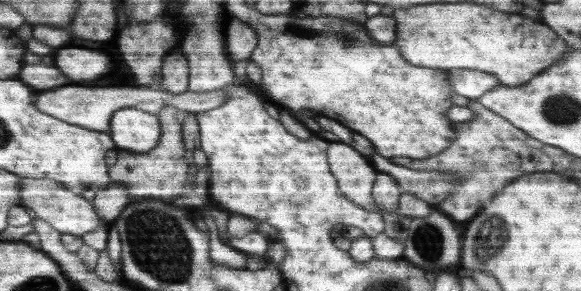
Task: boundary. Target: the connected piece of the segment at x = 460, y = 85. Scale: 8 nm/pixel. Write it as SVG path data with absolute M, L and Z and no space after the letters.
M464 68L451 69L449 81L455 93L470 99L478 99L485 92L501 85L493 74Z

